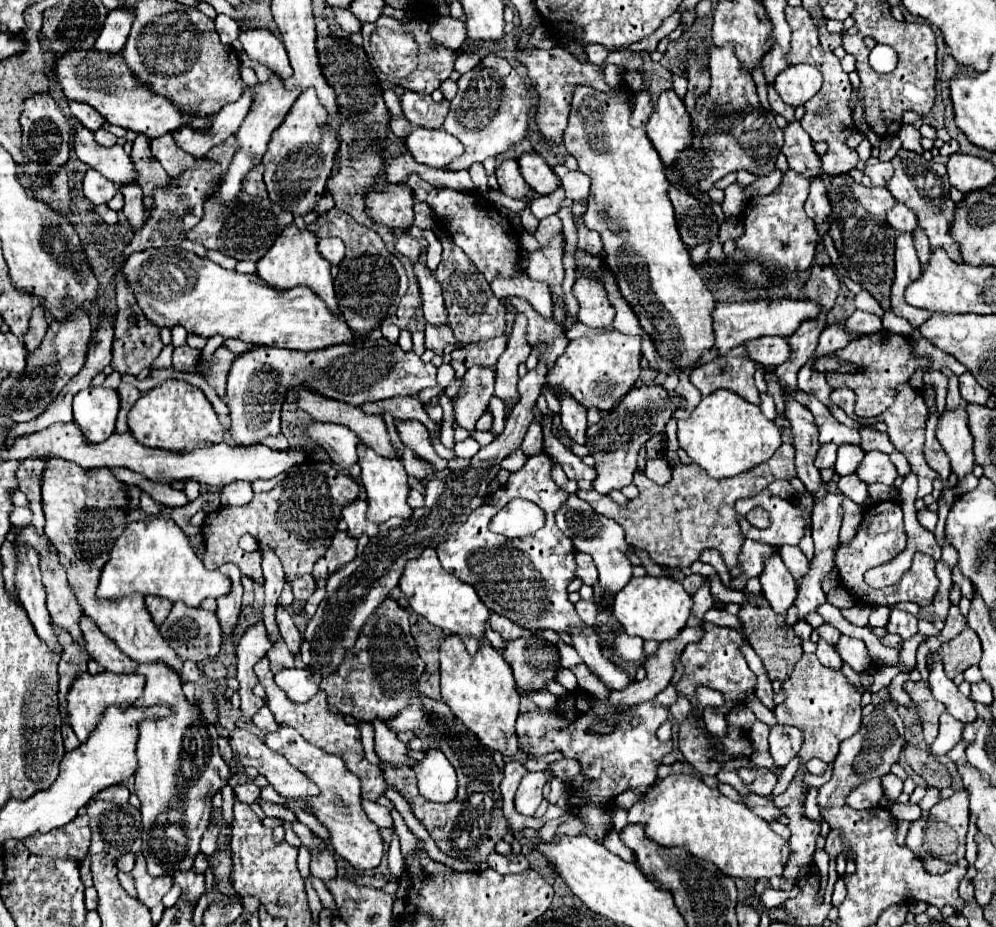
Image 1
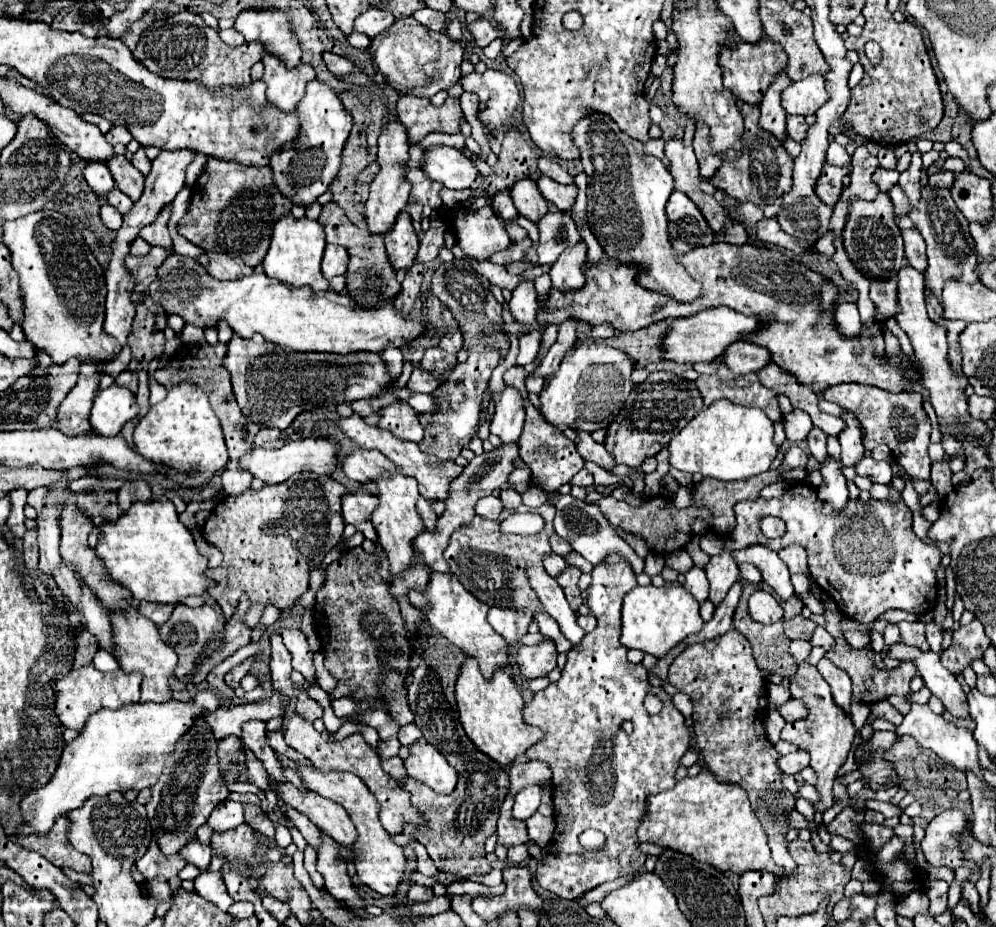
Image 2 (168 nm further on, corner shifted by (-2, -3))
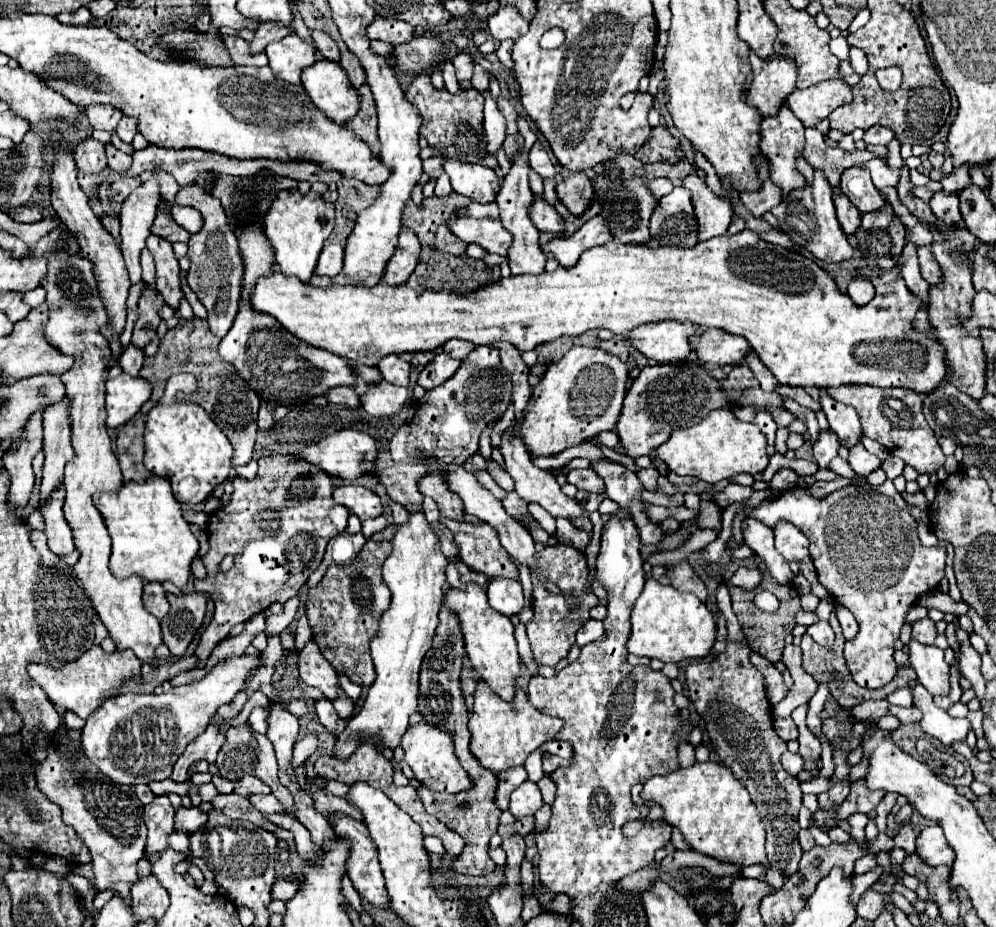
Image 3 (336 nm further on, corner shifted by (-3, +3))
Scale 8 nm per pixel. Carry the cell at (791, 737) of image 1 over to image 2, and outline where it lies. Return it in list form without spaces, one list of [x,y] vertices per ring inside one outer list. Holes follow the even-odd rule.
[[[798,748],[796,752],[790,752],[790,754],[778,758],[778,768],[784,774],[798,774],[808,764],[810,764],[810,754],[806,750],[802,750],[802,748]]]

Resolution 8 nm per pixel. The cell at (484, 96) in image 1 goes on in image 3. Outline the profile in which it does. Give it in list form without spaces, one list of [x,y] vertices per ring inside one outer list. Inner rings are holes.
[[[459,52],[455,58],[453,58],[453,64],[455,64],[455,70],[457,70],[457,80],[471,80],[473,76],[473,60],[467,52]]]

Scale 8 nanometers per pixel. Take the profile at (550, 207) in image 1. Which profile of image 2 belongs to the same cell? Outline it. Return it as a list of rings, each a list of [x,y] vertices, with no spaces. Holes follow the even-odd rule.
[[[604,322],[598,326],[590,326],[590,334],[592,334],[592,338],[612,338],[616,334],[616,330],[610,322]]]

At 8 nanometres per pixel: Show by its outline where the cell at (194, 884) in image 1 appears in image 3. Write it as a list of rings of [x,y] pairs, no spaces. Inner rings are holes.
[[[181,806],[175,810],[175,828],[179,832],[191,834],[193,830],[201,830],[201,826],[205,826],[207,822],[207,812],[199,810],[197,806]]]

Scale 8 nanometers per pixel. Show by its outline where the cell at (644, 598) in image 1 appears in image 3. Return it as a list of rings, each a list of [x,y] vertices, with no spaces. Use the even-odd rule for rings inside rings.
[[[655,578],[645,582],[641,596],[635,602],[631,614],[633,632],[627,642],[629,654],[657,658],[661,662],[681,662],[681,660],[701,660],[707,658],[715,642],[715,618],[705,604],[699,602],[695,594],[677,592],[673,586],[663,586]]]

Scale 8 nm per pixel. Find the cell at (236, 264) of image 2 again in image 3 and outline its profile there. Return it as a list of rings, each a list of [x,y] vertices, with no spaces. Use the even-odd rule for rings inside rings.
[[[189,186],[189,188],[181,188],[175,202],[179,206],[193,206],[195,210],[201,212],[203,216],[203,228],[199,234],[193,234],[189,238],[189,260],[191,260],[191,268],[187,274],[187,282],[189,288],[197,294],[197,298],[201,300],[201,304],[207,308],[207,322],[209,328],[215,336],[223,338],[231,324],[233,318],[237,314],[237,306],[239,306],[239,294],[241,294],[241,278],[243,278],[243,260],[239,254],[239,246],[237,246],[237,238],[233,234],[233,230],[229,228],[225,210],[219,202],[219,198],[211,196],[205,188],[199,186]]]

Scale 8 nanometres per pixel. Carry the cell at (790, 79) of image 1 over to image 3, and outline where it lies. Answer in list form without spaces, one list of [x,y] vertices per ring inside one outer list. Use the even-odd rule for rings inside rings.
[[[837,80],[821,82],[821,86],[813,86],[809,90],[795,90],[787,98],[787,106],[803,122],[805,128],[813,128],[817,126],[817,122],[825,120],[835,108],[851,100],[851,88],[843,80]]]

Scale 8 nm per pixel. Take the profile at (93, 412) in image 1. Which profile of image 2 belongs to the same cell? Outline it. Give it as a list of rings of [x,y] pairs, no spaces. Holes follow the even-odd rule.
[[[118,384],[98,390],[90,410],[90,426],[98,436],[116,436],[138,414],[134,394]]]

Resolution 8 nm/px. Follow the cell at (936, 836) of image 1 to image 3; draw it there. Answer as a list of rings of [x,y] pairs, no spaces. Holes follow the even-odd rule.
[[[927,826],[921,830],[917,838],[917,854],[927,866],[951,866],[953,864],[953,850],[945,842],[939,826]]]

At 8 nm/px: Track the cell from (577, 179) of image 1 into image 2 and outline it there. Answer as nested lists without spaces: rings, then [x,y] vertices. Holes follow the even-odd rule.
[[[542,156],[542,158],[538,160],[538,170],[540,170],[542,174],[550,176],[552,180],[560,182],[560,184],[574,184],[574,178],[572,178],[558,162],[554,162],[554,160],[546,158],[546,156]]]

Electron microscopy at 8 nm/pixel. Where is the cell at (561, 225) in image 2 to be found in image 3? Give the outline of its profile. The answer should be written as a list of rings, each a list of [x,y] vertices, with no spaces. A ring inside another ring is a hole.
[[[543,180],[543,186],[545,186],[545,192],[543,192],[543,198],[563,216],[563,218],[567,218],[569,216],[569,210],[561,204],[561,200],[557,198],[557,192],[555,192],[555,182],[553,180]]]

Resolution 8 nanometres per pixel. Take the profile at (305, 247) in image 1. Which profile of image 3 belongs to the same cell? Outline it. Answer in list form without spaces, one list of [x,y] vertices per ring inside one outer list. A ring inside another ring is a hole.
[[[279,192],[273,200],[273,206],[263,218],[265,236],[271,240],[275,250],[275,264],[281,274],[297,276],[301,282],[307,282],[313,276],[317,258],[325,240],[331,236],[335,226],[335,204],[325,202],[317,192]]]

